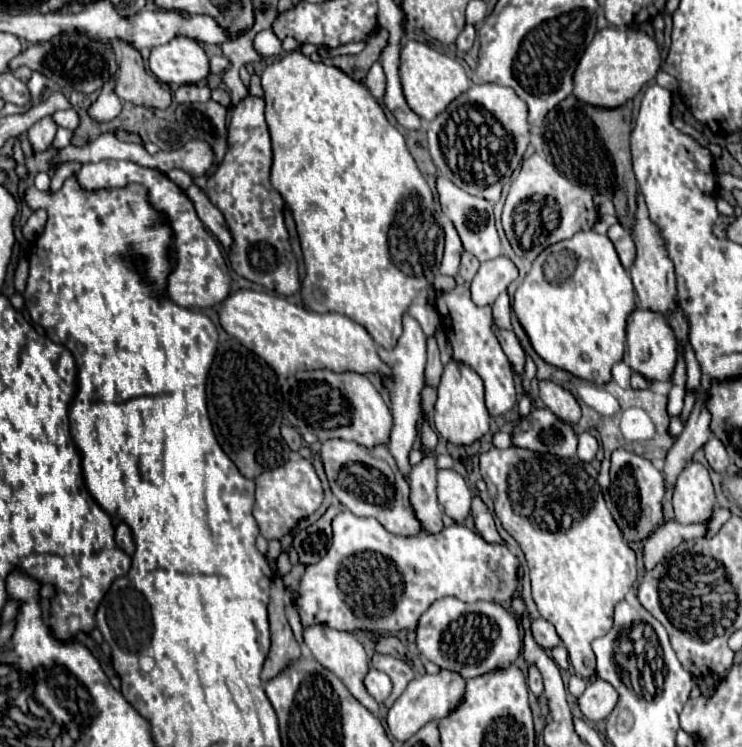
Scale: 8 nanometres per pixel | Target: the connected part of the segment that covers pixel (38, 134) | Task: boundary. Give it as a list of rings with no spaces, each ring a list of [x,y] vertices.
[[[50,116],[42,118],[40,122],[36,122],[30,130],[28,130],[28,140],[32,144],[32,150],[34,154],[40,154],[40,152],[46,152],[50,150],[52,142],[54,142],[54,136],[56,136],[56,124]]]

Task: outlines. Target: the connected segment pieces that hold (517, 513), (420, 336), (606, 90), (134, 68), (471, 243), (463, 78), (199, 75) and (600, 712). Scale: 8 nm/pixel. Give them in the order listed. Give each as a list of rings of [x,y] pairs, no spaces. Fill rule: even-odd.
[[[490,448],[486,454],[480,454],[480,472],[482,472],[482,478],[488,486],[488,494],[494,502],[494,512],[496,516],[500,518],[504,530],[520,544],[520,548],[524,550],[526,554],[526,560],[528,560],[528,566],[530,566],[530,580],[532,580],[532,598],[538,606],[538,612],[544,620],[552,622],[558,636],[562,638],[566,650],[568,650],[568,656],[570,656],[570,664],[574,666],[576,674],[580,674],[582,678],[586,680],[594,680],[594,652],[590,648],[590,642],[598,636],[604,636],[610,628],[612,628],[612,612],[614,612],[614,606],[624,600],[624,596],[628,594],[628,588],[632,588],[636,584],[636,554],[630,550],[628,544],[624,544],[624,540],[620,538],[620,530],[616,526],[616,522],[612,520],[612,514],[610,510],[606,508],[606,502],[604,502],[604,496],[600,492],[600,486],[598,486],[598,480],[596,480],[596,470],[592,464],[588,462],[582,462],[578,460],[576,456],[574,458],[560,458],[560,456],[552,456],[552,454],[538,454],[538,452],[532,452],[532,450],[524,450],[524,448],[506,448],[506,450],[498,450],[498,448]]]
[[[408,312],[404,314],[402,320],[404,332],[398,338],[398,344],[392,350],[384,350],[382,346],[378,348],[378,356],[392,368],[396,382],[388,384],[384,382],[384,386],[388,388],[390,396],[392,396],[392,416],[394,416],[394,428],[390,434],[390,444],[388,450],[390,454],[396,458],[400,470],[404,472],[404,476],[410,472],[410,464],[408,464],[408,452],[414,444],[414,440],[418,438],[418,420],[420,420],[420,390],[424,386],[424,368],[426,368],[426,340],[428,336],[422,332],[420,324],[416,318],[412,318]]]
[[[602,28],[596,32],[594,40],[590,42],[588,50],[584,50],[576,66],[572,96],[594,108],[614,110],[624,106],[632,96],[636,96],[648,80],[654,80],[658,68],[660,52],[656,40],[652,40],[644,32]]]
[[[118,42],[118,58],[120,58],[120,72],[118,72],[118,84],[114,88],[116,96],[120,100],[132,102],[132,104],[148,104],[154,108],[168,108],[172,102],[172,94],[166,86],[160,86],[160,82],[146,70],[142,54],[134,48],[128,46],[128,42]]]
[[[438,176],[436,184],[438,184],[438,196],[440,196],[442,212],[454,222],[454,226],[456,226],[456,230],[460,234],[460,240],[464,244],[464,250],[474,254],[480,262],[498,258],[502,254],[502,246],[500,246],[500,238],[498,238],[498,232],[496,232],[496,226],[494,226],[492,204],[488,200],[484,200],[484,198],[478,198],[478,196],[472,196],[472,194],[460,190],[456,184],[452,184],[444,176]]]
[[[408,40],[400,50],[400,82],[408,106],[424,120],[436,118],[454,98],[470,88],[470,80],[460,62],[416,40]]]
[[[174,38],[164,46],[156,46],[148,60],[150,70],[166,84],[198,84],[210,74],[210,60],[204,48],[190,38]]]
[[[600,678],[590,682],[584,694],[578,698],[578,706],[584,718],[592,724],[602,722],[602,718],[606,718],[614,710],[616,702],[618,702],[618,692]]]

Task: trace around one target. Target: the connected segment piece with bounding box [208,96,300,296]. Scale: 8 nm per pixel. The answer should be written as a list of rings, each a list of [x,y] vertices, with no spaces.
[[[246,96],[234,106],[228,124],[228,142],[230,148],[222,164],[214,170],[212,176],[208,176],[208,198],[224,214],[224,220],[232,232],[232,268],[236,274],[250,282],[256,282],[284,296],[292,296],[300,290],[298,264],[284,224],[286,204],[270,184],[272,148],[268,126],[264,122],[262,98]]]

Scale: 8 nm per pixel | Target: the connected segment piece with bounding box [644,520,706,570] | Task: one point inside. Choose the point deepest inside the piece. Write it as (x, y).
(666, 538)

